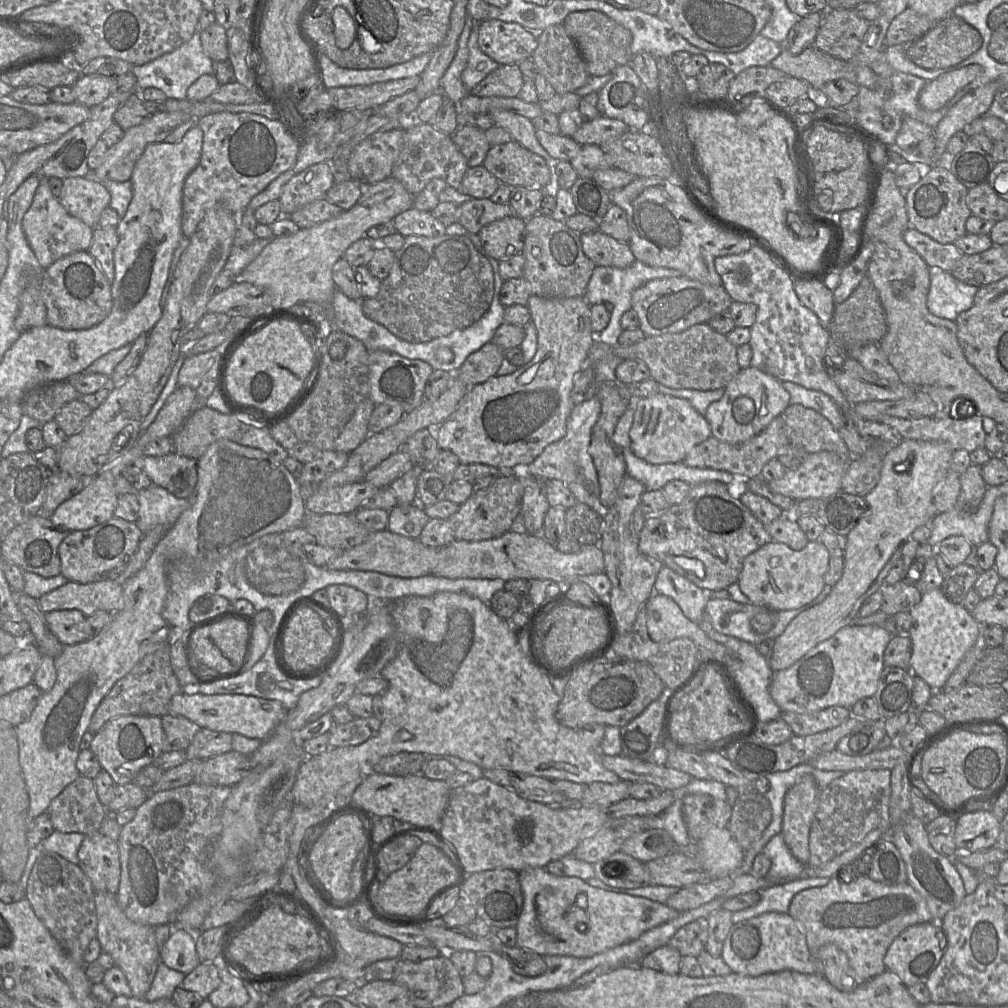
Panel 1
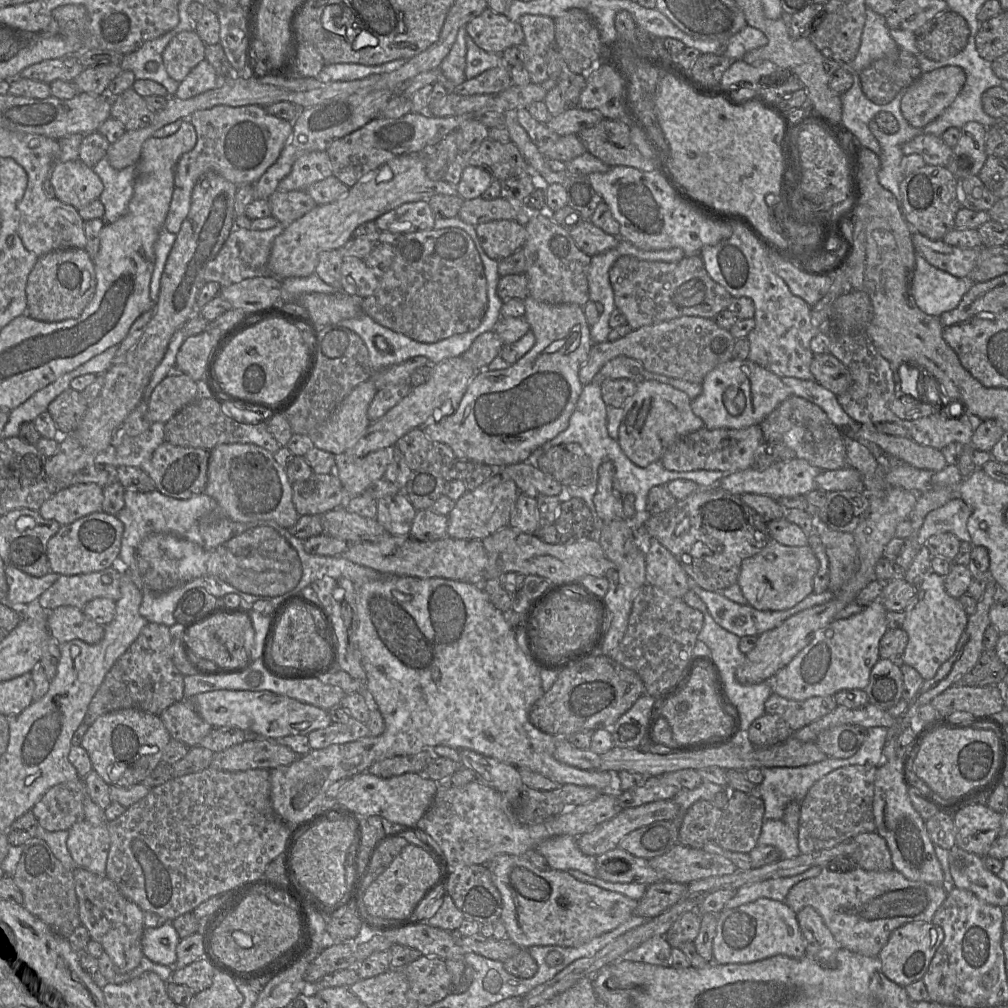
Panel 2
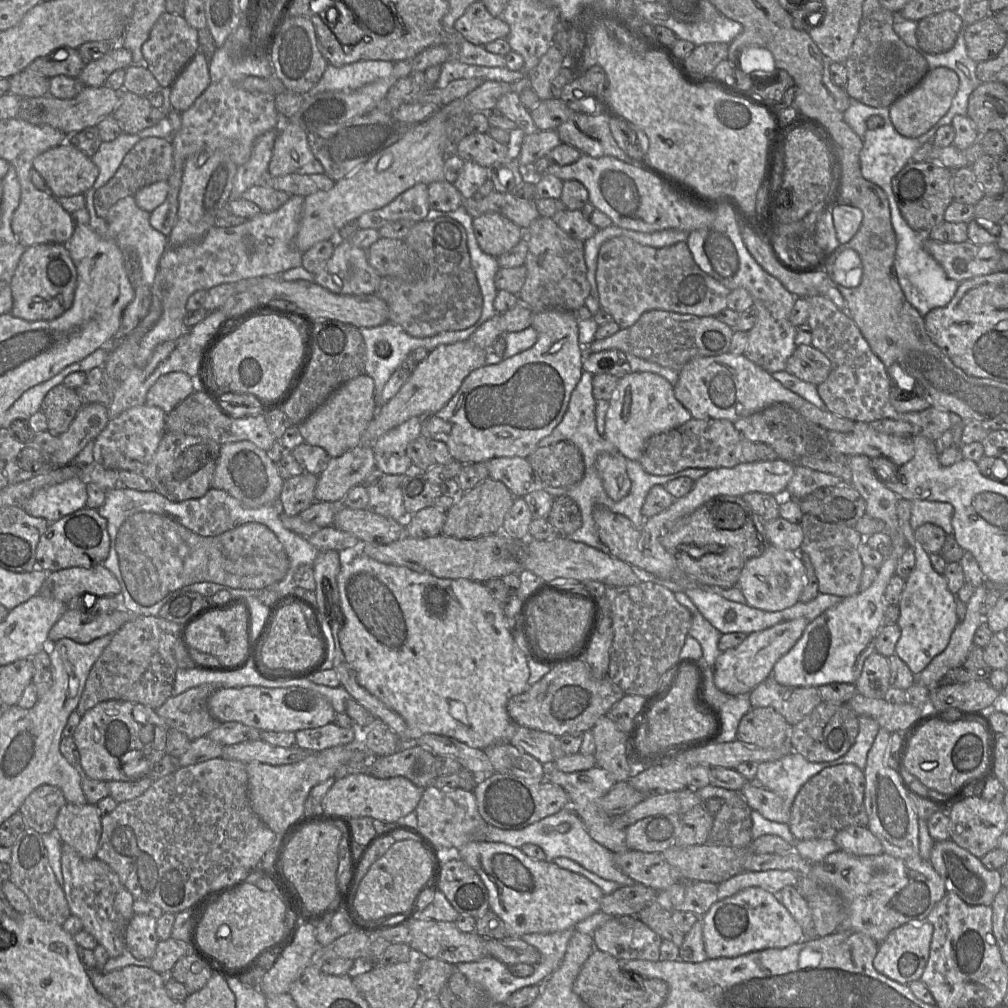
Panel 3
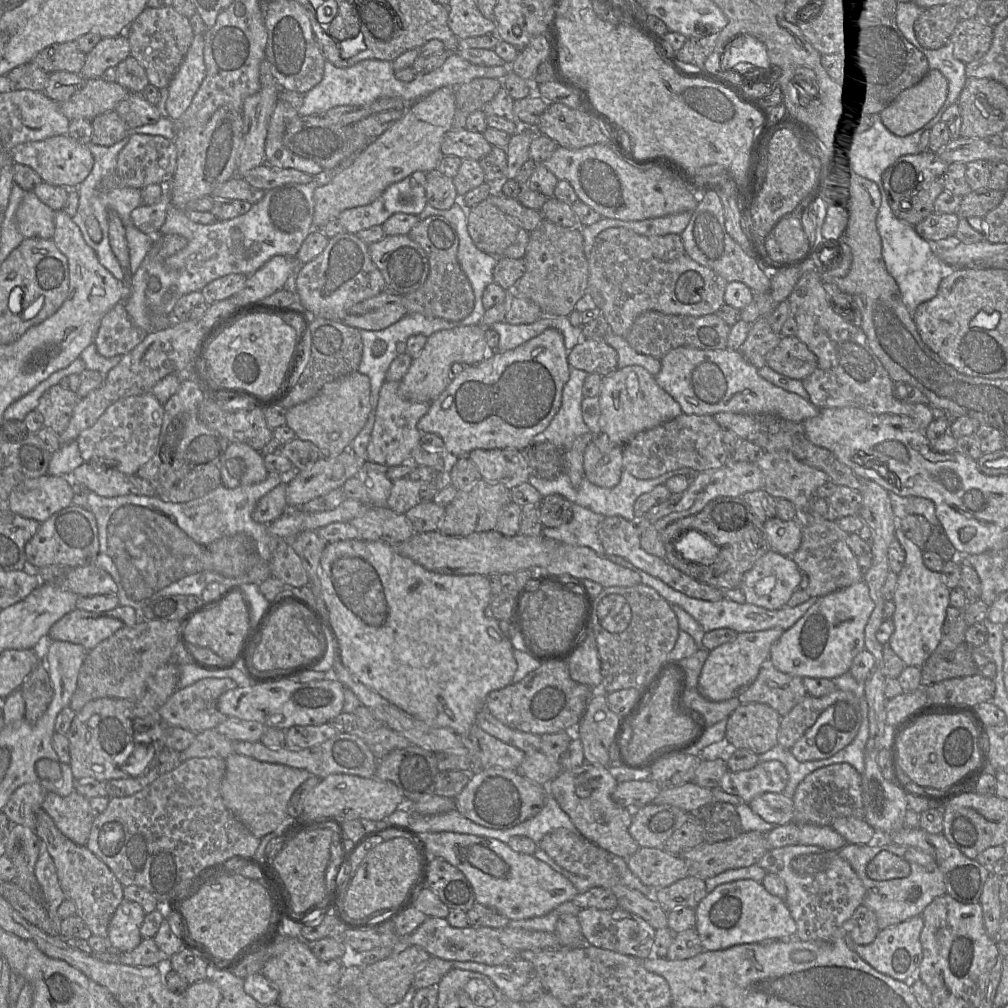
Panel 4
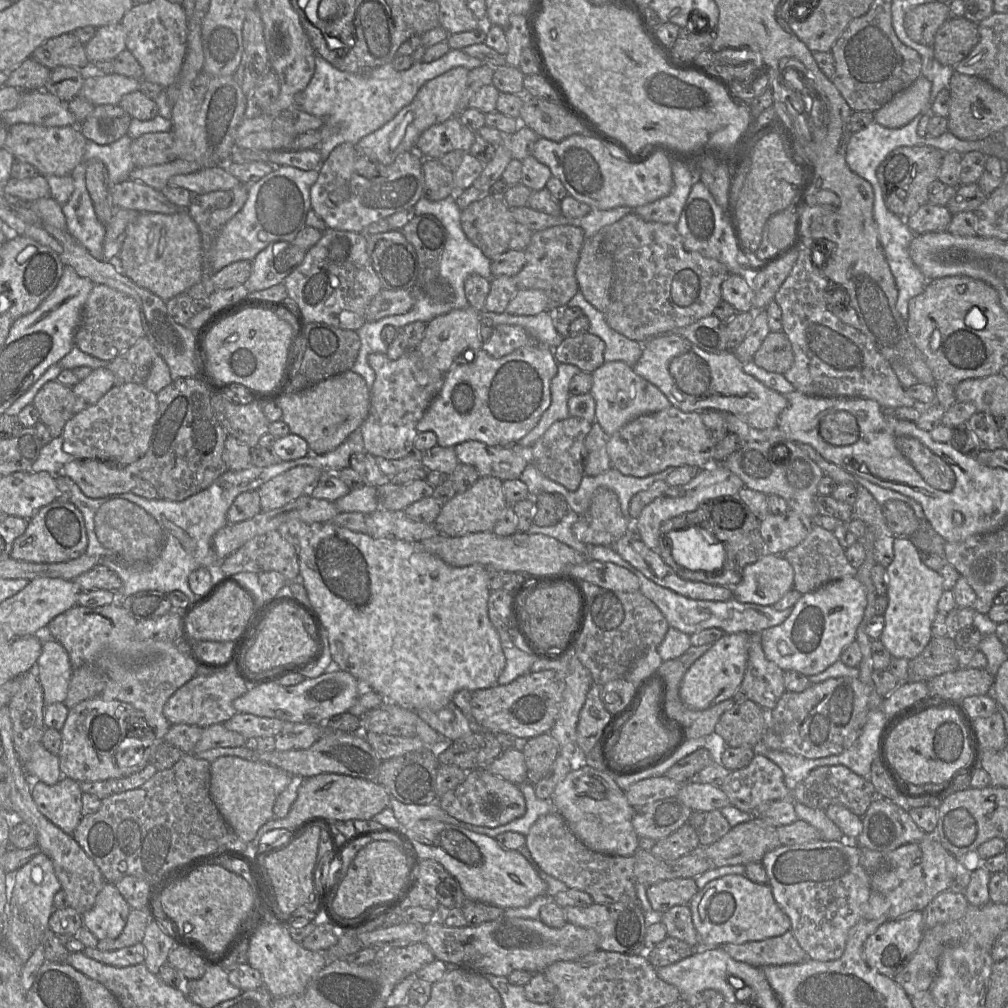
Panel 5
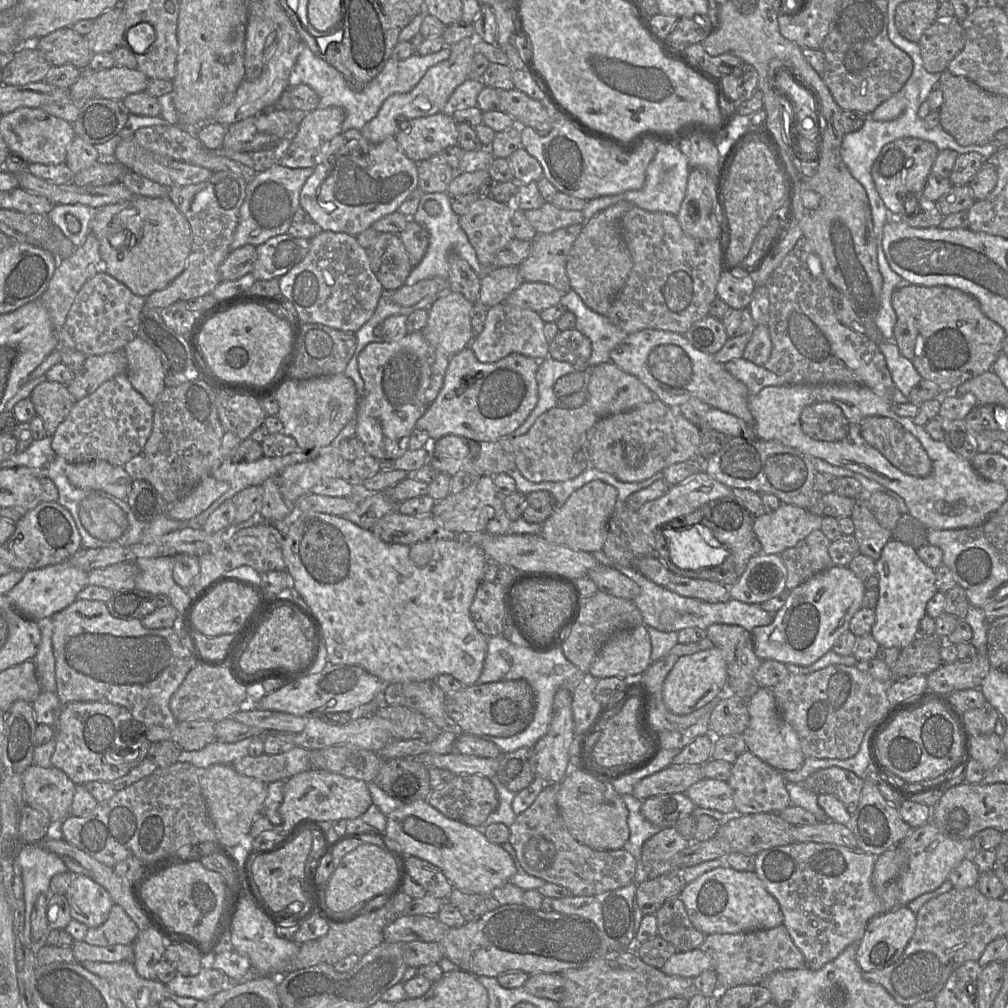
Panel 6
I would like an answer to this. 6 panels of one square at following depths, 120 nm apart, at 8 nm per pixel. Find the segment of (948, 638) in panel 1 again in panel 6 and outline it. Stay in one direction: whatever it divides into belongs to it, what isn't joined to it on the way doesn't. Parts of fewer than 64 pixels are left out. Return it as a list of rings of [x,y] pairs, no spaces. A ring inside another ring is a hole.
[[[893,539],[884,546],[876,561],[876,569],[879,574],[879,599],[874,608],[876,620],[871,635],[880,646],[905,648],[918,636],[927,602],[938,592],[935,569],[925,564],[913,547]]]

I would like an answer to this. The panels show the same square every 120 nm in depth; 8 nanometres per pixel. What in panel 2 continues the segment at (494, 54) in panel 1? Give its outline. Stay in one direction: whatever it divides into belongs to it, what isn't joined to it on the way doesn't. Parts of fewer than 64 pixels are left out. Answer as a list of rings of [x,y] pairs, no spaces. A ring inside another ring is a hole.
[[[488,7],[465,25],[467,34],[478,47],[488,53],[501,55],[512,46],[520,46],[524,33],[517,21],[510,20]]]

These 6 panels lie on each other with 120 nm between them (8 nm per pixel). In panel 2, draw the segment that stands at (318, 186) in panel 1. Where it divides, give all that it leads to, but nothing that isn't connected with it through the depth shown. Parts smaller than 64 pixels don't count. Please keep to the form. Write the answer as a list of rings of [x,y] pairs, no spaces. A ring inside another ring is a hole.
[[[313,151],[302,155],[292,166],[290,173],[278,185],[279,191],[306,191],[313,183],[332,176],[331,162],[325,151]]]

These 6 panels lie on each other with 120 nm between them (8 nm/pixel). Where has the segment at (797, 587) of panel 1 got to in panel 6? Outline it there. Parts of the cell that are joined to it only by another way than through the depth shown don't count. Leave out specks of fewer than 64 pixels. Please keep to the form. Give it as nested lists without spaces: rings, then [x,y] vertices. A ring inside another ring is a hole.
[[[760,553],[750,558],[739,580],[729,587],[730,598],[761,604],[786,589],[787,569],[777,554]]]

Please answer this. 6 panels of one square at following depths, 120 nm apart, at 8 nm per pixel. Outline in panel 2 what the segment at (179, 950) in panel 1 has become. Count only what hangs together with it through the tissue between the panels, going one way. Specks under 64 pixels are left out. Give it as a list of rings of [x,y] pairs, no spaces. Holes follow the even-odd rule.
[[[171,924],[144,928],[141,945],[146,958],[154,963],[174,967],[177,959],[176,947],[181,938]]]

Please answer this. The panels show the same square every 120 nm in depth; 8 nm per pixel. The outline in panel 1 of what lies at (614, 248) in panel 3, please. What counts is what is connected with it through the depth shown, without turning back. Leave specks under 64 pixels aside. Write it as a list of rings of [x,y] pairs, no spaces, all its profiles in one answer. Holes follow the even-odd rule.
[[[681,275],[651,280],[638,288],[632,295],[632,310],[634,310],[639,317],[639,328],[647,336],[658,336],[669,333],[680,333],[693,325],[708,323],[715,315],[724,310],[729,310],[732,302],[733,298],[729,295],[723,285],[715,286],[706,284]]]

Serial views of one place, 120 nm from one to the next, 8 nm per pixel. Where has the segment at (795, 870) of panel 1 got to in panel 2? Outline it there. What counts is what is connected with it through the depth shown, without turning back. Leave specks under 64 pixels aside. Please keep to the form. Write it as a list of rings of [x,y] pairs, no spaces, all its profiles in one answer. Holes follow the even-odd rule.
[[[765,819],[758,844],[774,846],[779,850],[781,859],[795,858],[801,854],[797,833],[794,833],[783,820]]]

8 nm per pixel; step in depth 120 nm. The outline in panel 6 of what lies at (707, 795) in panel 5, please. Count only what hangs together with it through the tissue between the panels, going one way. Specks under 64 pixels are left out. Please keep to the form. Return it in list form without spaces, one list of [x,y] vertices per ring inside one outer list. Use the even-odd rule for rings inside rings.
[[[704,778],[691,785],[685,794],[701,808],[722,813],[735,809],[734,792],[727,781]]]

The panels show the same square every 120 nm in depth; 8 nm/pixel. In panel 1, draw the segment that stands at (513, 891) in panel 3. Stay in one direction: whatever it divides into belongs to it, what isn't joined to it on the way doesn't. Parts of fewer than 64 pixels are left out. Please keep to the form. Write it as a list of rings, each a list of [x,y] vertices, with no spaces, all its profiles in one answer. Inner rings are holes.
[[[526,868],[518,873],[523,908],[515,926],[516,946],[545,955],[592,957],[638,939],[643,933],[671,921],[680,912],[644,897],[620,894],[589,885],[578,877],[555,876],[545,868]]]

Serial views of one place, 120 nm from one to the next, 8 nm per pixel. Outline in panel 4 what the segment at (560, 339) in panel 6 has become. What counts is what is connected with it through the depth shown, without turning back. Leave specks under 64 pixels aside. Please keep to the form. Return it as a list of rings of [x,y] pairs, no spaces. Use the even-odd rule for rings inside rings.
[[[582,339],[568,351],[571,368],[588,374],[609,375],[618,368],[618,354],[602,339]]]

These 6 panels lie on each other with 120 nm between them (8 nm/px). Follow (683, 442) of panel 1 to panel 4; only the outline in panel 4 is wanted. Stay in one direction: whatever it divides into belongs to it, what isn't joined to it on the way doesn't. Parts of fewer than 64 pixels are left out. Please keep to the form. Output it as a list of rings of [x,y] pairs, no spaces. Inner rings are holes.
[[[641,366],[617,368],[602,377],[598,395],[599,427],[615,445],[622,447],[638,433],[653,429],[683,413],[679,403],[657,384],[655,376]]]

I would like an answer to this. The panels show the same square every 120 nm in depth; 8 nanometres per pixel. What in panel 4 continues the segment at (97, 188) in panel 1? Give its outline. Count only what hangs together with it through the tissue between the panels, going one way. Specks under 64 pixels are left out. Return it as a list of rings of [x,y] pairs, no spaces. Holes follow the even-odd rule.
[[[57,135],[40,141],[25,142],[9,152],[14,163],[31,167],[50,185],[76,188],[91,172],[94,158],[87,145],[81,144],[68,135]]]

